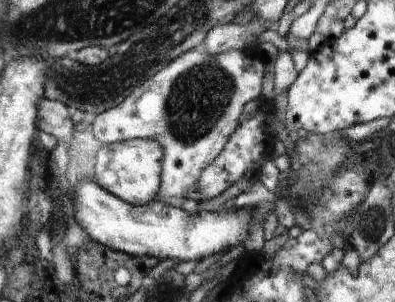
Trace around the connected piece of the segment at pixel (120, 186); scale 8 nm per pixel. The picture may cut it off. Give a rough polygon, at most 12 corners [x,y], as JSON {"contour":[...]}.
{"contour":[[140,138],[103,144],[96,184],[131,205],[159,192],[162,148]]}

